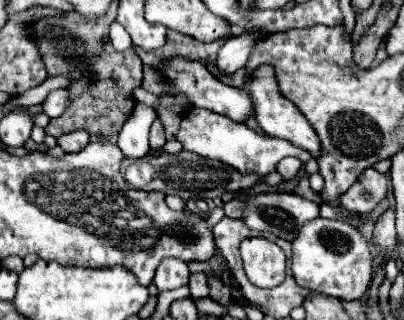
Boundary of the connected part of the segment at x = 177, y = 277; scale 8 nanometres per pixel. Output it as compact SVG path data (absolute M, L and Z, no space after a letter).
M163 259L157 267L155 279L153 279L155 287L159 291L167 291L167 289L177 289L189 283L189 269L185 261L179 259Z

